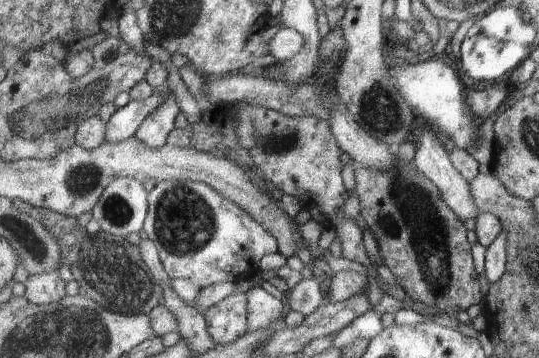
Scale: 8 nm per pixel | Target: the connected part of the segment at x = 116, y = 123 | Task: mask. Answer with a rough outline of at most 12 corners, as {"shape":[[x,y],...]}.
{"shape":[[166,89],[117,108],[107,121],[106,142],[122,143],[168,99]]}

